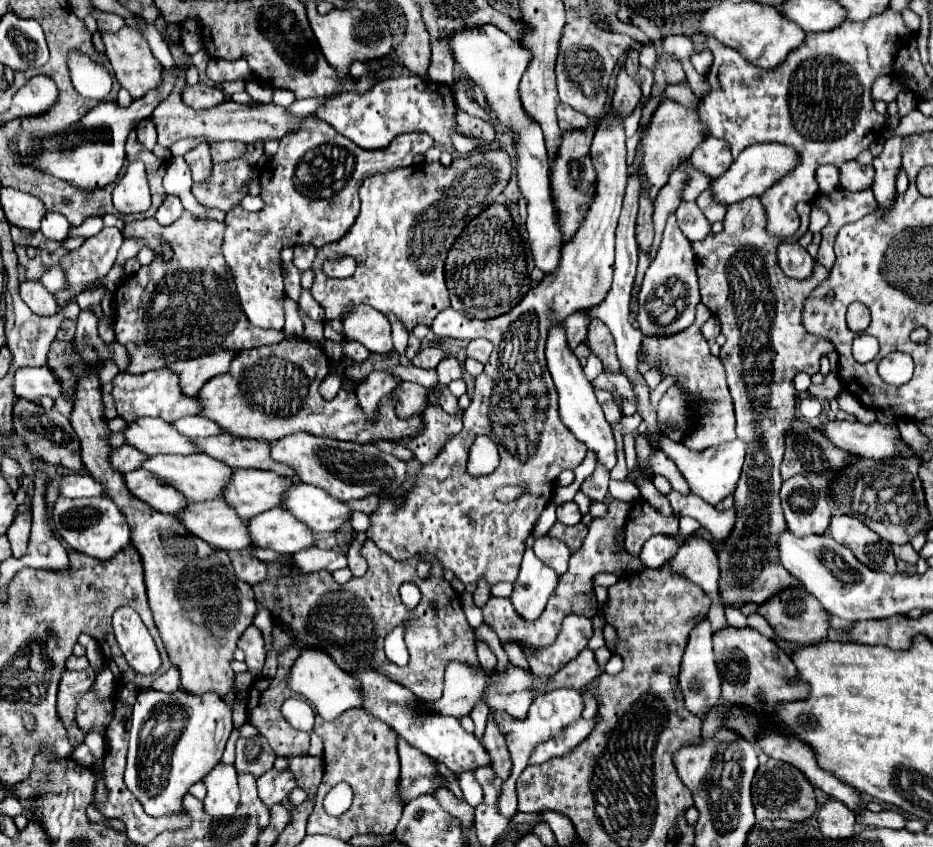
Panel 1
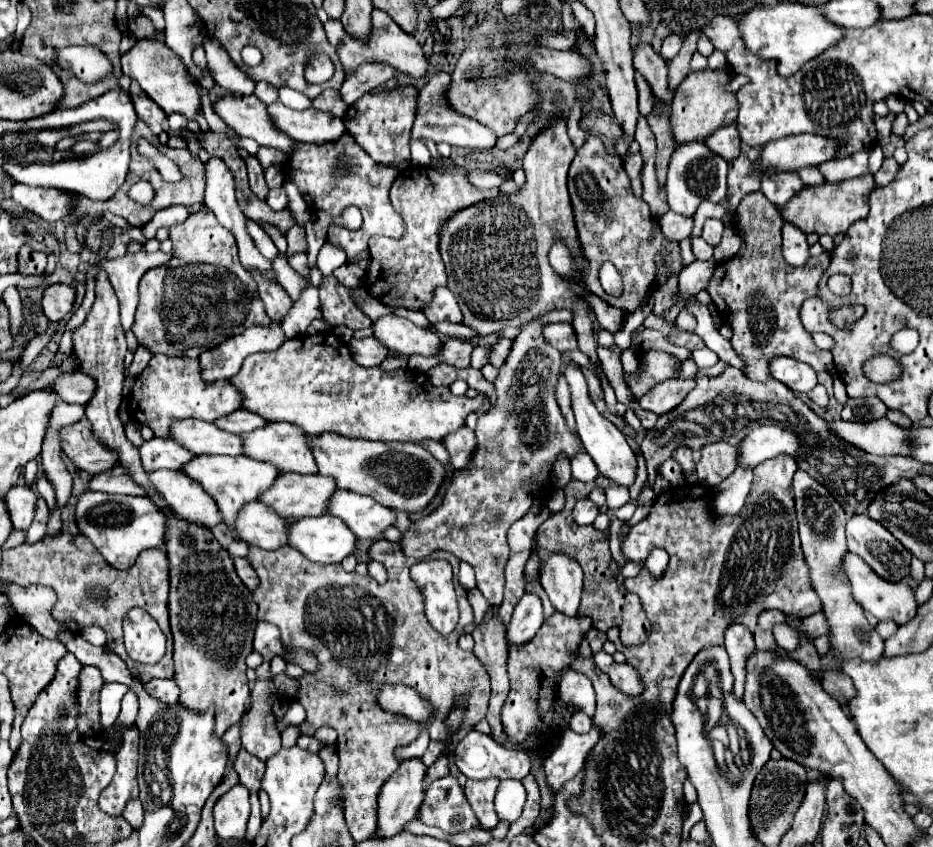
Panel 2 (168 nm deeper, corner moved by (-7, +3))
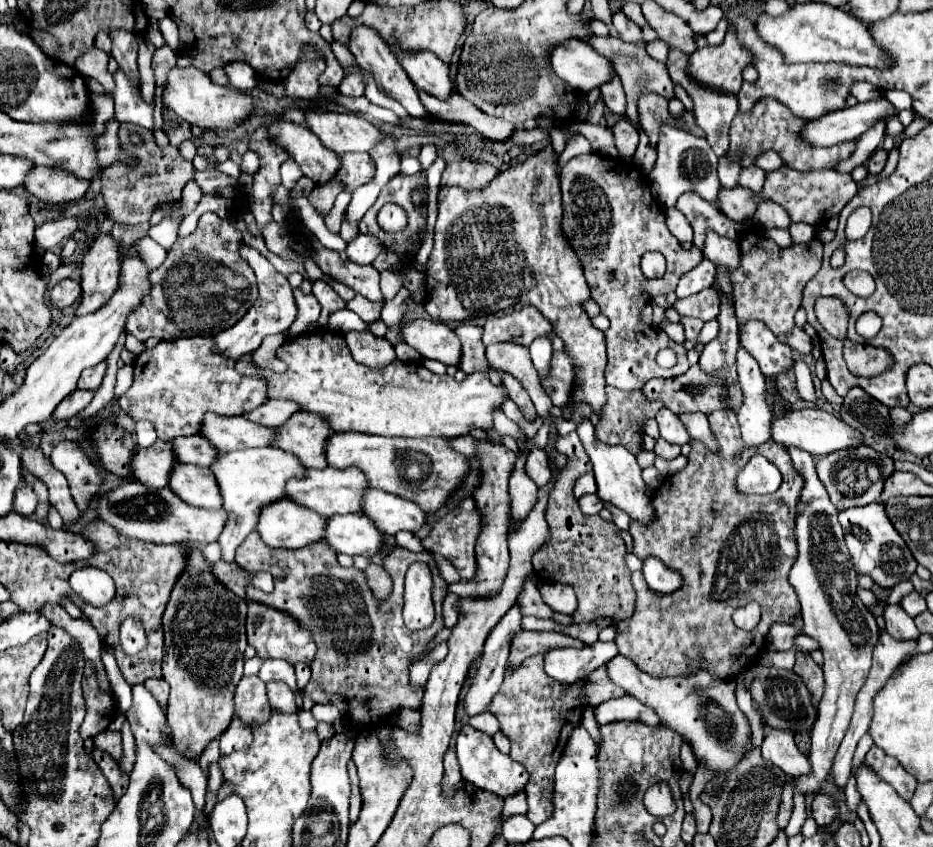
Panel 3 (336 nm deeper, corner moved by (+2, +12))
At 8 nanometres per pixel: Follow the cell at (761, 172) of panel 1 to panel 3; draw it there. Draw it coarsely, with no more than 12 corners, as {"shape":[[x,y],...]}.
{"shape":[[881,97],[807,121],[799,131],[811,147],[853,141],[893,115]]}

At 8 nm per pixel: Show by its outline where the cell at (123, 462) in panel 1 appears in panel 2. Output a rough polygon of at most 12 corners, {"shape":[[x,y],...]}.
{"shape":[[152,438],[140,446],[146,472],[182,470],[194,458],[174,440]]}

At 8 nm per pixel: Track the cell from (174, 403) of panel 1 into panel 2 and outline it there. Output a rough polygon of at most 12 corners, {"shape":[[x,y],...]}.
{"shape":[[154,354],[130,418],[168,438],[172,420],[214,422],[244,408],[194,358]]}

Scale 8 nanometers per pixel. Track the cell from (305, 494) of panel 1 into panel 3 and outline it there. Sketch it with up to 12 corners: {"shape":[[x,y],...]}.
{"shape":[[379,489],[363,491],[361,513],[387,535],[425,523],[415,503]]}

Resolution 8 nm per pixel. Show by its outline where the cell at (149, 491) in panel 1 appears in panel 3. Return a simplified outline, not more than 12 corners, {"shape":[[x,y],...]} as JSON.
{"shape":[[177,463],[169,487],[191,507],[219,509],[207,467]]}

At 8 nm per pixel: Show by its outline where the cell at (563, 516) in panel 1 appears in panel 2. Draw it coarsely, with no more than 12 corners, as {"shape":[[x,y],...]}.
{"shape":[[578,500],[572,512],[578,524],[592,524],[598,514],[594,502]]}

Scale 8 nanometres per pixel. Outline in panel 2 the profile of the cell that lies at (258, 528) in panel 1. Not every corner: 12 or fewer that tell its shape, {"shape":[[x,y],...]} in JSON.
{"shape":[[336,516],[290,524],[290,546],[334,564],[358,552],[358,536]]}

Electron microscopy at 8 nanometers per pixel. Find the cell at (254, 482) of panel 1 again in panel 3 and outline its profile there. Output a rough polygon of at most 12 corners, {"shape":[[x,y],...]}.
{"shape":[[307,469],[285,491],[317,515],[359,513],[357,469]]}

